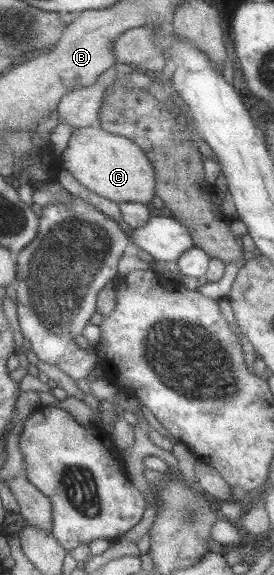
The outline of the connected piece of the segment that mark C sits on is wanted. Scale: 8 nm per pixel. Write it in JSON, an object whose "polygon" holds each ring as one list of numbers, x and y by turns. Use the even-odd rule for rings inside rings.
{"polygon":[[93,125,82,129,75,128,70,143,62,155,62,165,74,174,74,177,88,189,95,191,115,202,136,202,150,205,152,197,157,195,157,172,148,153,129,137,110,133,100,126]]}

